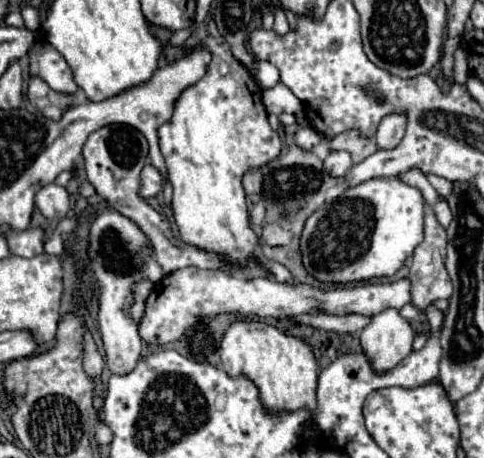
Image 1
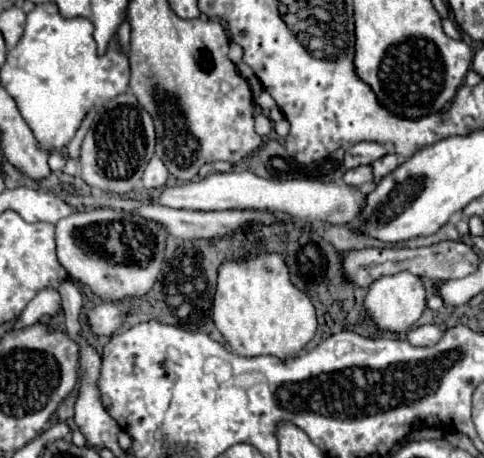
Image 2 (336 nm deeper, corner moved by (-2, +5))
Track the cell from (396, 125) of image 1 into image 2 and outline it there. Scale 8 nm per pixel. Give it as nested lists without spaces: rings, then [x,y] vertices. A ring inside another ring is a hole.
[[[390,152],[390,154],[386,154],[386,156],[378,158],[378,160],[374,160],[374,162],[372,162],[372,168],[374,168],[374,178],[376,178],[376,182],[378,182],[382,176],[390,174],[396,166],[398,166],[398,158],[396,158],[394,152]]]

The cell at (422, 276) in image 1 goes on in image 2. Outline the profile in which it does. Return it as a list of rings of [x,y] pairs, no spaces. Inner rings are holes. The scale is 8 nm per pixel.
[[[424,324],[424,326],[412,328],[406,334],[406,340],[414,346],[430,346],[430,344],[436,344],[440,338],[442,338],[442,330],[434,324]]]

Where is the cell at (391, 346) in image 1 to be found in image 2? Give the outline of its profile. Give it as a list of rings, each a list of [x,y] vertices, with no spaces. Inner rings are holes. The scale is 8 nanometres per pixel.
[[[400,272],[394,276],[382,276],[370,284],[368,294],[364,298],[364,310],[372,318],[372,322],[380,330],[388,332],[404,332],[410,330],[426,308],[426,290],[422,280],[410,272]]]

